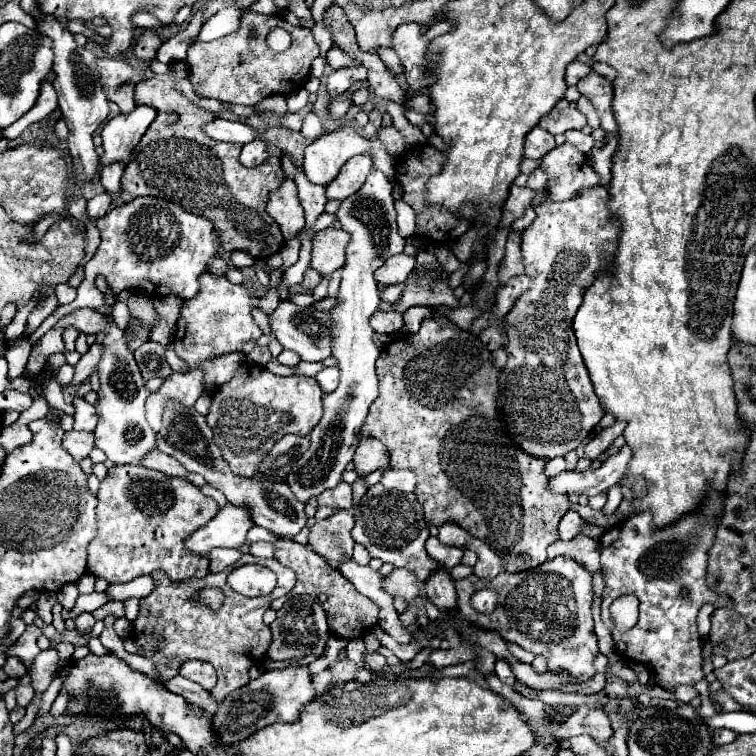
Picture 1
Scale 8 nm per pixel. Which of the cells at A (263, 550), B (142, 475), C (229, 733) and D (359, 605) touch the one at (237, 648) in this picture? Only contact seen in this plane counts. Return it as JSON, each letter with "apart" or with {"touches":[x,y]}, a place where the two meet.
{"A":{"touches":[259,556]},"B":{"touches":[177,580]},"C":{"touches":[234,690]},"D":{"touches":[284,566]}}

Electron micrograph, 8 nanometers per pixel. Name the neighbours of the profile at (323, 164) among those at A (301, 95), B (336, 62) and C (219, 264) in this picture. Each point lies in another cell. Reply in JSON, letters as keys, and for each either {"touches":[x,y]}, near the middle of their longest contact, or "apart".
{"A":"apart","B":"apart","C":"apart"}

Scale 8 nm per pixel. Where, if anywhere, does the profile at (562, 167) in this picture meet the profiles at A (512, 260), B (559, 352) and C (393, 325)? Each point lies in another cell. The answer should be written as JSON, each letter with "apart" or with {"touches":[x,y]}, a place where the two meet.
{"A":"apart","B":{"touches":[573,196]},"C":"apart"}

